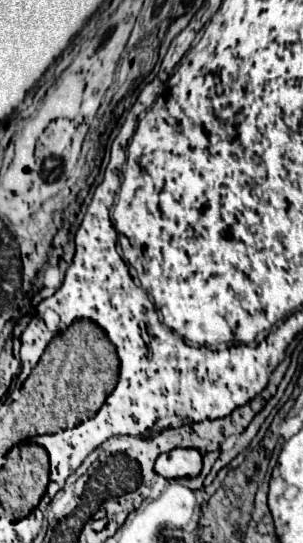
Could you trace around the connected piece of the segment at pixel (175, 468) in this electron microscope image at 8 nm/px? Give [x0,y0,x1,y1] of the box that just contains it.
[154,449,202,479]

